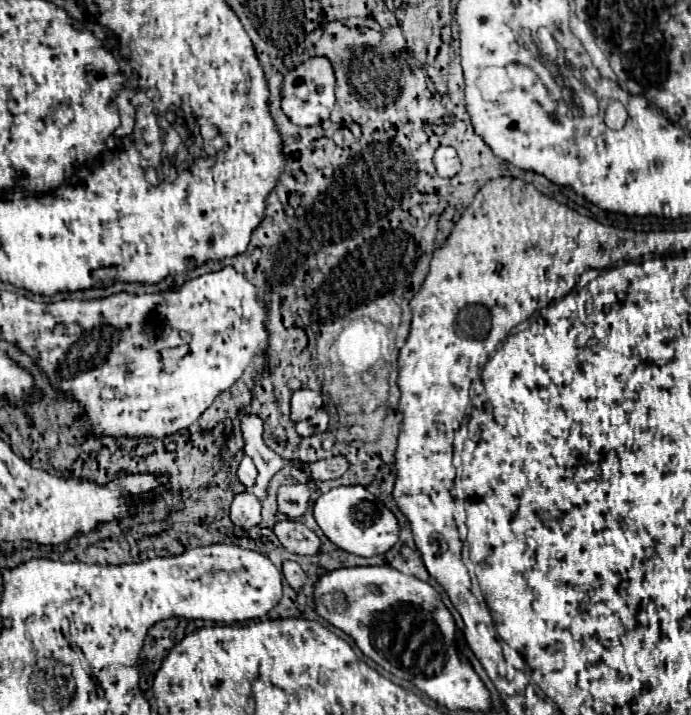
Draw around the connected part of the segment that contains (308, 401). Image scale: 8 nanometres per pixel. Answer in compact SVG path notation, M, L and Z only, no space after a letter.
M300 388L294 392L294 396L292 396L292 420L294 422L312 418L316 414L316 410L320 410L320 408L322 408L320 392L314 392L308 388Z

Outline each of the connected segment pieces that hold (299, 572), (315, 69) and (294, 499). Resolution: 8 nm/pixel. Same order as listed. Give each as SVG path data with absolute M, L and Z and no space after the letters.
M288 560L288 562L286 562L284 576L286 576L288 584L290 584L294 590L300 590L300 588L302 588L302 584L304 584L304 580L306 580L304 570L302 570L296 562L292 562L292 560Z
M326 56L308 58L304 64L288 72L288 76L284 78L284 98L282 98L284 114L298 126L312 126L322 120L328 120L336 102L334 86L336 86L336 76L332 62Z
M280 486L278 488L278 512L290 520L300 518L308 508L308 488L306 486Z

